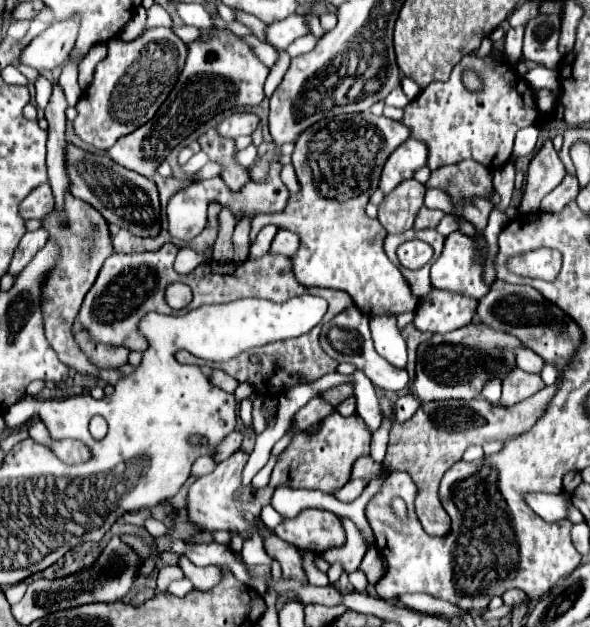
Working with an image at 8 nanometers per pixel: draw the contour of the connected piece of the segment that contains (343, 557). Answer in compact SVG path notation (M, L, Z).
M342 519L342 523L344 523L344 529L346 529L346 537L348 537L346 545L340 547L340 549L328 551L322 557L328 563L340 563L346 573L352 573L352 571L358 569L358 565L360 565L360 561L366 553L366 545L364 545L360 531L356 529L356 525L350 519Z

